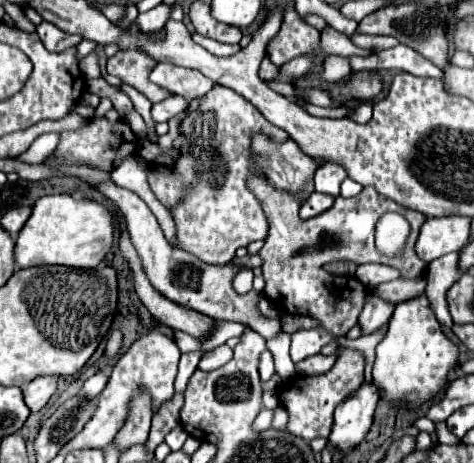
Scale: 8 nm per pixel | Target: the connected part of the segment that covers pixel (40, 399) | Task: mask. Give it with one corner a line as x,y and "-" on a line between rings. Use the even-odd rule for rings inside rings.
55,375
33,379
33,381
29,381
27,385
21,387
25,405
27,405
33,413
35,413
35,411
41,411
41,409
47,405
47,401
49,401
51,395
55,393
55,389
57,389
57,377
55,377

